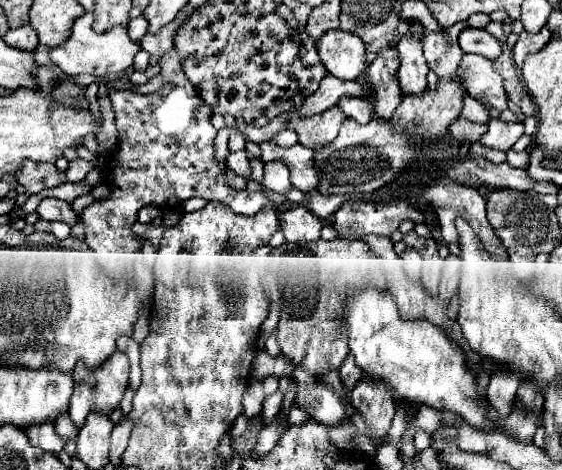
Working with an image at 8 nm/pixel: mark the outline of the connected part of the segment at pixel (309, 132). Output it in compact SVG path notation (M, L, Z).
M331 107L319 115L301 117L299 113L291 113L287 119L287 129L293 129L299 135L299 143L311 151L321 151L331 139L337 137L339 127L347 117L339 107Z

